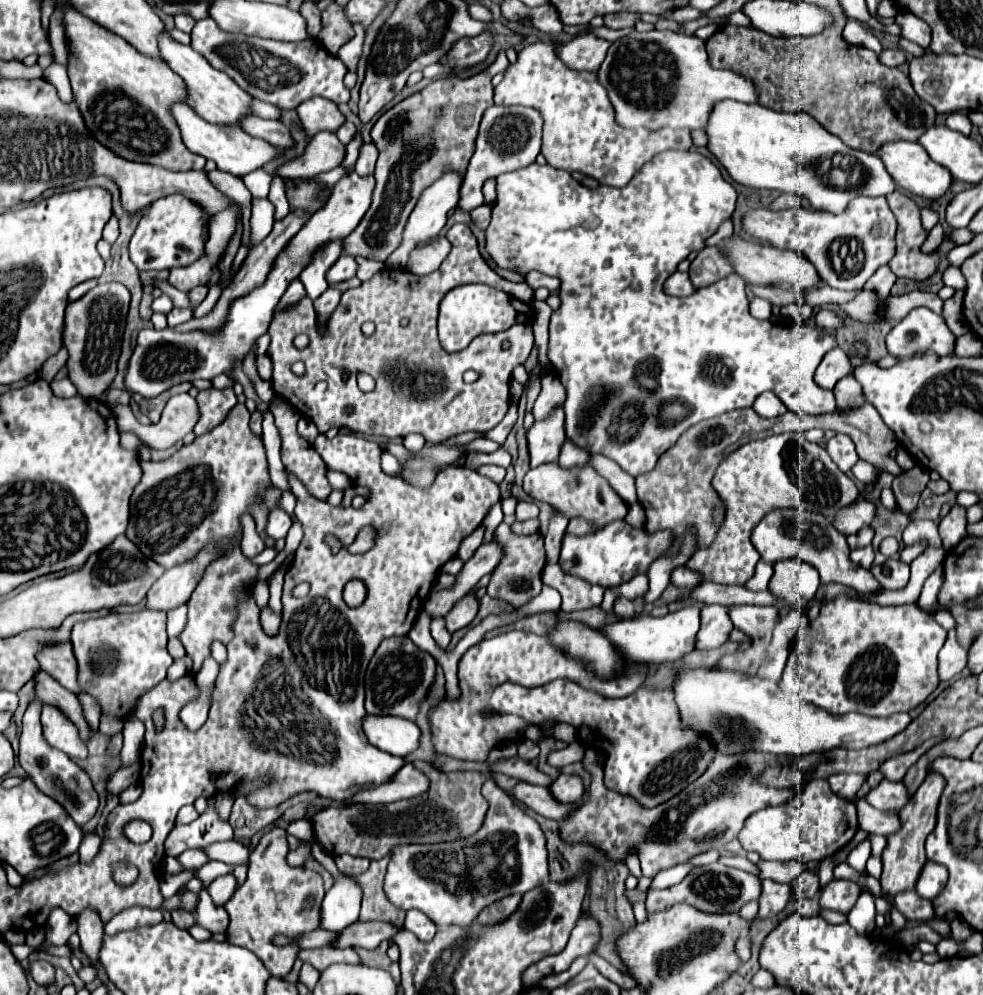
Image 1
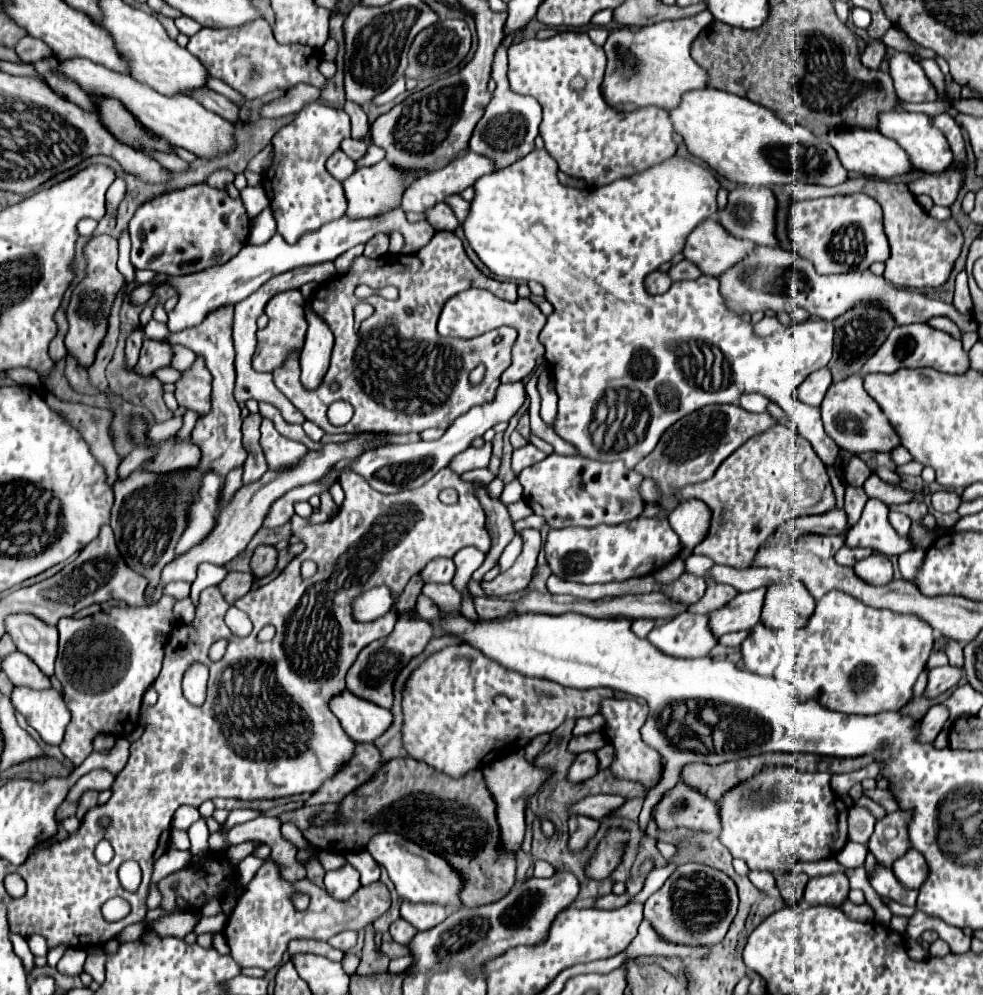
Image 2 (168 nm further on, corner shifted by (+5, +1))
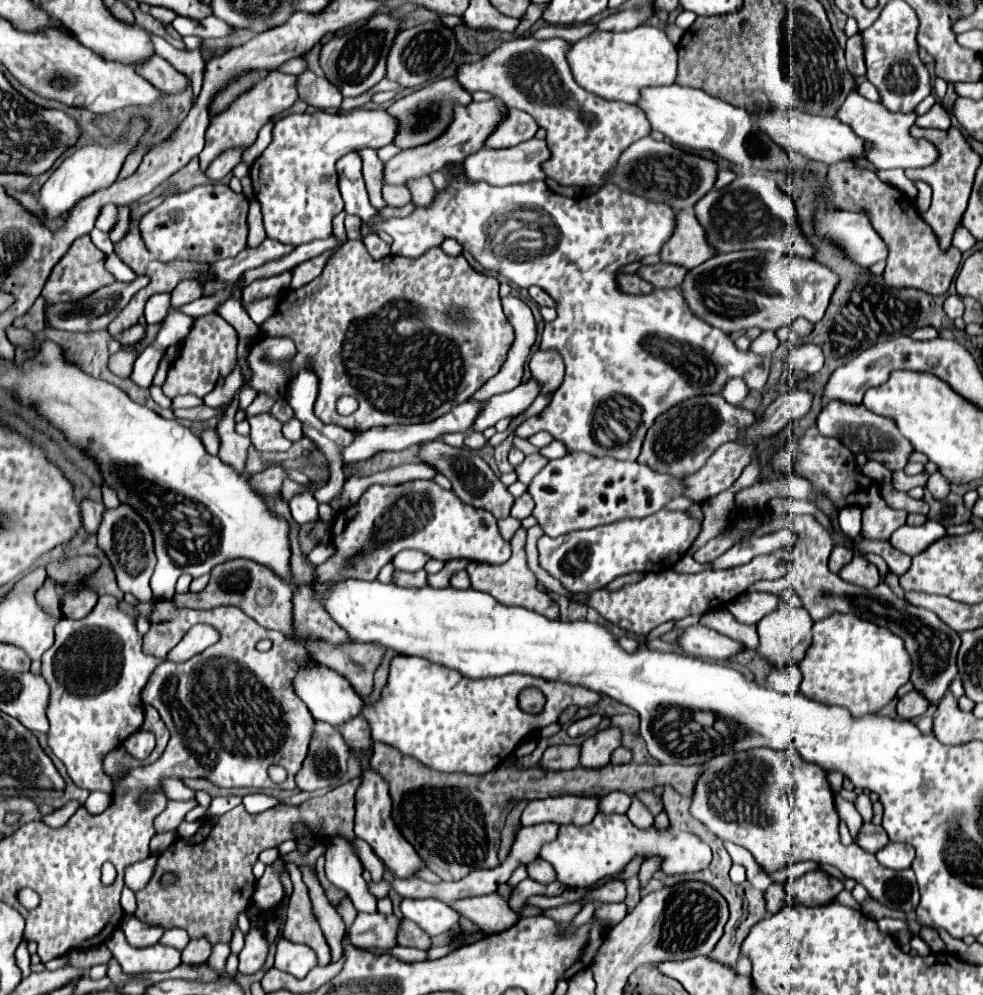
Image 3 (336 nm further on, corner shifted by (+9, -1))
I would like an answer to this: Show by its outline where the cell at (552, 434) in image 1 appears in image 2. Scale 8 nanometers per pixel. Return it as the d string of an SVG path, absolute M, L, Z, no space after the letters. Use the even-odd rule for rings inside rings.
M526 444L526 446L518 448L518 450L514 450L512 470L514 470L516 474L520 474L520 470L524 470L524 468L528 468L528 466L532 466L532 464L544 460L544 458L546 458L546 454L544 454L542 450L538 450L538 448L532 446L532 444Z

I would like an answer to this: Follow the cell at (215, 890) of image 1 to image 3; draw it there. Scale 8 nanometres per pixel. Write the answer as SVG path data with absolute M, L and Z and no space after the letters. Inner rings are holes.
M192 940L184 950L182 950L182 962L186 964L202 964L208 960L212 946L208 940Z

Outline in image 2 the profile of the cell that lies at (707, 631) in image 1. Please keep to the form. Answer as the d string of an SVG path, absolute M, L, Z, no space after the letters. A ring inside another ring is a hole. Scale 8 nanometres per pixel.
M766 588L740 592L730 604L708 612L708 626L712 634L720 638L728 632L750 630L760 620L764 594L766 594Z

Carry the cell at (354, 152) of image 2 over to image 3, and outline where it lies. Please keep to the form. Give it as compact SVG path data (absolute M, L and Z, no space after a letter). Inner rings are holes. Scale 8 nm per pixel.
M364 148L360 150L362 156L362 174L364 174L364 182L366 190L368 190L368 198L371 205L380 210L386 206L386 202L382 197L382 186L384 186L384 162L378 158L376 150L372 148Z

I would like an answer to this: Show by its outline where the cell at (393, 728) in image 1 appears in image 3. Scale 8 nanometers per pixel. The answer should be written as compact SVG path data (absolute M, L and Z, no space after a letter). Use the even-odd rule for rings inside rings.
M312 660L312 664L308 664L308 668L300 668L296 678L294 678L294 690L298 694L298 698L308 706L310 714L316 720L324 720L332 726L340 726L346 720L354 718L360 714L362 708L362 698L356 694L356 690L352 688L352 684L340 676L338 672L334 672L332 668L324 666L324 664L316 664Z

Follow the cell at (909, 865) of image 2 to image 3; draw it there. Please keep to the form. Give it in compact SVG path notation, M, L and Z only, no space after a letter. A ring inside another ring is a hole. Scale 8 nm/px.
M890 842L880 852L876 852L876 860L890 870L906 870L914 860L914 848L908 844Z

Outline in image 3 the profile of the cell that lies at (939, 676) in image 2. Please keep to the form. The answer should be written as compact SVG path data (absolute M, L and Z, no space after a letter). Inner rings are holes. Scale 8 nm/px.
M912 690L912 692L908 692L906 696L902 696L902 698L898 700L898 704L896 704L896 714L898 714L898 718L902 718L902 720L912 720L912 718L922 716L922 714L926 712L926 708L928 708L926 698L924 698L920 692Z

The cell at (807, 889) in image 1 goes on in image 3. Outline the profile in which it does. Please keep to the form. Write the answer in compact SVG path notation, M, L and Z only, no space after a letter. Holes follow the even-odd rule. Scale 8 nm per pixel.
M776 882L768 886L768 890L764 892L764 900L766 900L768 914L776 914L790 904L790 896L788 892L784 892L784 884L776 884Z

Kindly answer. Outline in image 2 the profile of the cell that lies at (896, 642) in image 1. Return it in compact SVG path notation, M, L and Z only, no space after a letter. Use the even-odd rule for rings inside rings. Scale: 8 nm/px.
M832 590L816 602L816 610L808 618L806 626L794 634L794 646L788 646L784 650L782 662L780 662L780 674L784 680L788 680L790 684L796 686L794 696L800 702L806 702L808 698L812 698L812 700L820 702L824 708L846 712L846 714L878 714L884 710L900 710L902 706L906 706L912 700L916 678L924 670L924 664L926 664L932 648L934 648L934 630L932 630L932 626L928 626L928 622L924 622L922 618L916 618L916 614L892 614L892 610L876 610L876 608L864 606L858 598L852 598L850 594L840 594L840 590Z

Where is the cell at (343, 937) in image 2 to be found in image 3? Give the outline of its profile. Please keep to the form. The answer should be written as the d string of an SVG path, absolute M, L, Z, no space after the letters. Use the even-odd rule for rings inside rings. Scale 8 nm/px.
M380 912L358 914L356 922L350 928L350 942L360 948L380 948L392 950L398 946L396 934L400 928L400 918L394 914L386 916Z

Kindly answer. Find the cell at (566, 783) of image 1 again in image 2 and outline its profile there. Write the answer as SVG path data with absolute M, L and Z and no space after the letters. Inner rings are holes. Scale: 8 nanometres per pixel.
M584 752L584 754L578 754L576 760L572 762L566 780L570 784L580 784L580 782L592 778L596 772L598 772L598 760L596 760L594 752Z

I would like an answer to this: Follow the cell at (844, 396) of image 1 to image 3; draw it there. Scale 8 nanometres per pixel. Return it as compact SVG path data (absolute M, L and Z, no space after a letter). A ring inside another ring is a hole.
M830 402L828 408L824 408L818 414L816 426L818 426L822 436L838 438L854 454L858 454L860 448L862 448L862 452L868 458L874 458L876 462L882 462L884 466L890 466L888 470L892 470L892 472L894 470L904 470L904 466L908 464L908 458L914 452L912 444L904 436L900 436L900 430L896 428L896 424L892 424L892 420L872 414L864 406L852 406L852 404L844 404L844 402ZM866 418L874 418L874 420L866 420Z

